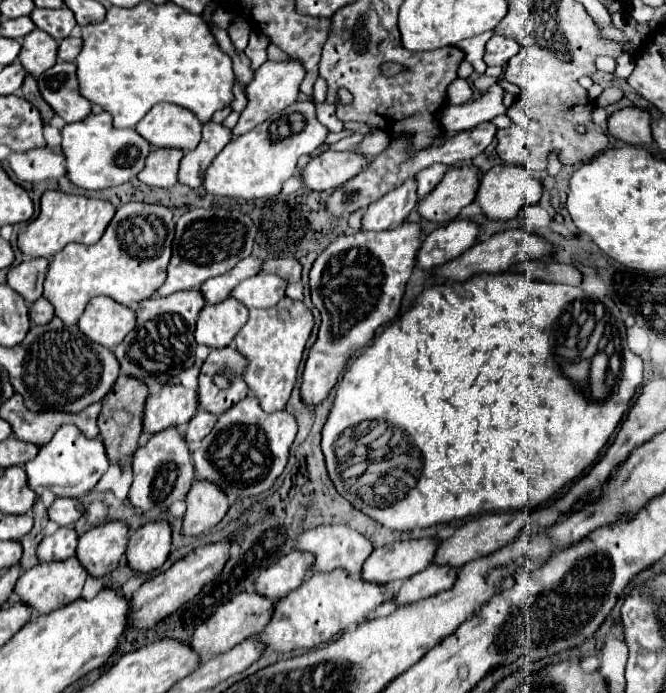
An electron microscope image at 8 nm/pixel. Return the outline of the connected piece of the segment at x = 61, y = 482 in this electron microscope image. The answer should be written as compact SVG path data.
M64 425L56 431L50 443L42 445L38 455L24 465L26 475L28 475L28 485L34 489L38 495L42 491L50 489L56 493L56 497L84 497L94 485L100 481L100 477L108 469L108 455L106 447L100 439L88 439L78 431L74 425Z

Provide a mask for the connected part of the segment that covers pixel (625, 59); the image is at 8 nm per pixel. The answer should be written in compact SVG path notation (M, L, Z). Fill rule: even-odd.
M622 53L616 61L618 61L618 67L616 67L614 73L616 73L618 77L630 77L630 73L634 71L634 63L636 63L634 57L632 57L630 53Z

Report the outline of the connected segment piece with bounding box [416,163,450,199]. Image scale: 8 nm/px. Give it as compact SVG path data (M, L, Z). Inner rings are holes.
M436 163L436 165L420 171L420 173L416 175L416 181L418 181L418 197L422 199L424 195L428 195L428 193L438 185L438 181L442 179L442 175L444 175L448 169L450 169L448 165Z

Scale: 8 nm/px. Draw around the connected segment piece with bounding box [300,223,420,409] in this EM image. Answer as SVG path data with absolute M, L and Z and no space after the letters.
M402 223L386 231L360 229L356 235L340 235L318 255L310 271L310 289L322 323L318 339L308 351L300 383L300 397L308 409L328 397L352 353L366 347L378 327L396 319L418 247L420 225Z

